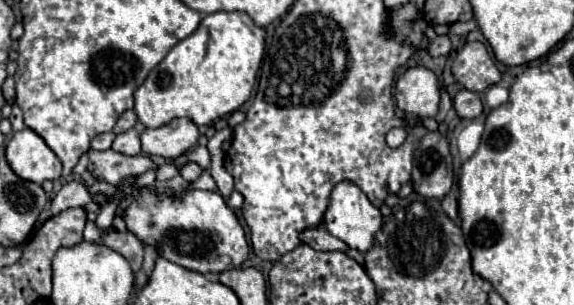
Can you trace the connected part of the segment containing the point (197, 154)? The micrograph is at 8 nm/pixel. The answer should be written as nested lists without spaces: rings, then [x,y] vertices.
[[[195,147],[189,155],[181,155],[175,165],[181,167],[185,161],[195,161],[197,165],[201,165],[203,169],[207,169],[211,165],[211,155],[209,155],[209,149],[207,147]]]

